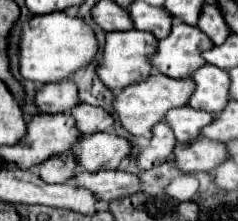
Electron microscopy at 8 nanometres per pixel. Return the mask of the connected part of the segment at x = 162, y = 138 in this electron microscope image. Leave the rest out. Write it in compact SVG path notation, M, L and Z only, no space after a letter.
M162 121L162 123L154 125L152 133L154 135L152 135L150 143L138 155L138 167L140 169L152 169L152 167L168 161L172 157L172 153L174 153L176 139L174 139L174 133L170 131L168 123Z

